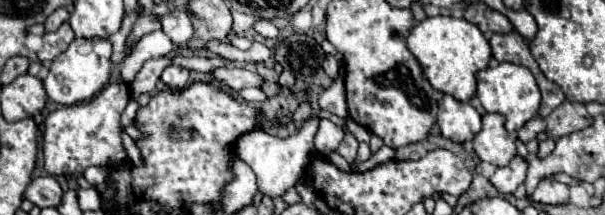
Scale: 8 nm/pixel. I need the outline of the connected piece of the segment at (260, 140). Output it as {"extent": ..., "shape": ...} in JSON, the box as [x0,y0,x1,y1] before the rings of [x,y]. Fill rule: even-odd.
{"extent":[235,118,319,198],"shape":[[[313,118],[313,120],[305,122],[303,128],[295,136],[289,136],[289,138],[277,138],[263,130],[253,130],[253,132],[245,134],[243,138],[239,138],[235,154],[253,168],[253,172],[257,174],[258,189],[263,195],[271,198],[283,196],[305,174],[317,126],[319,126],[319,120]]]}

